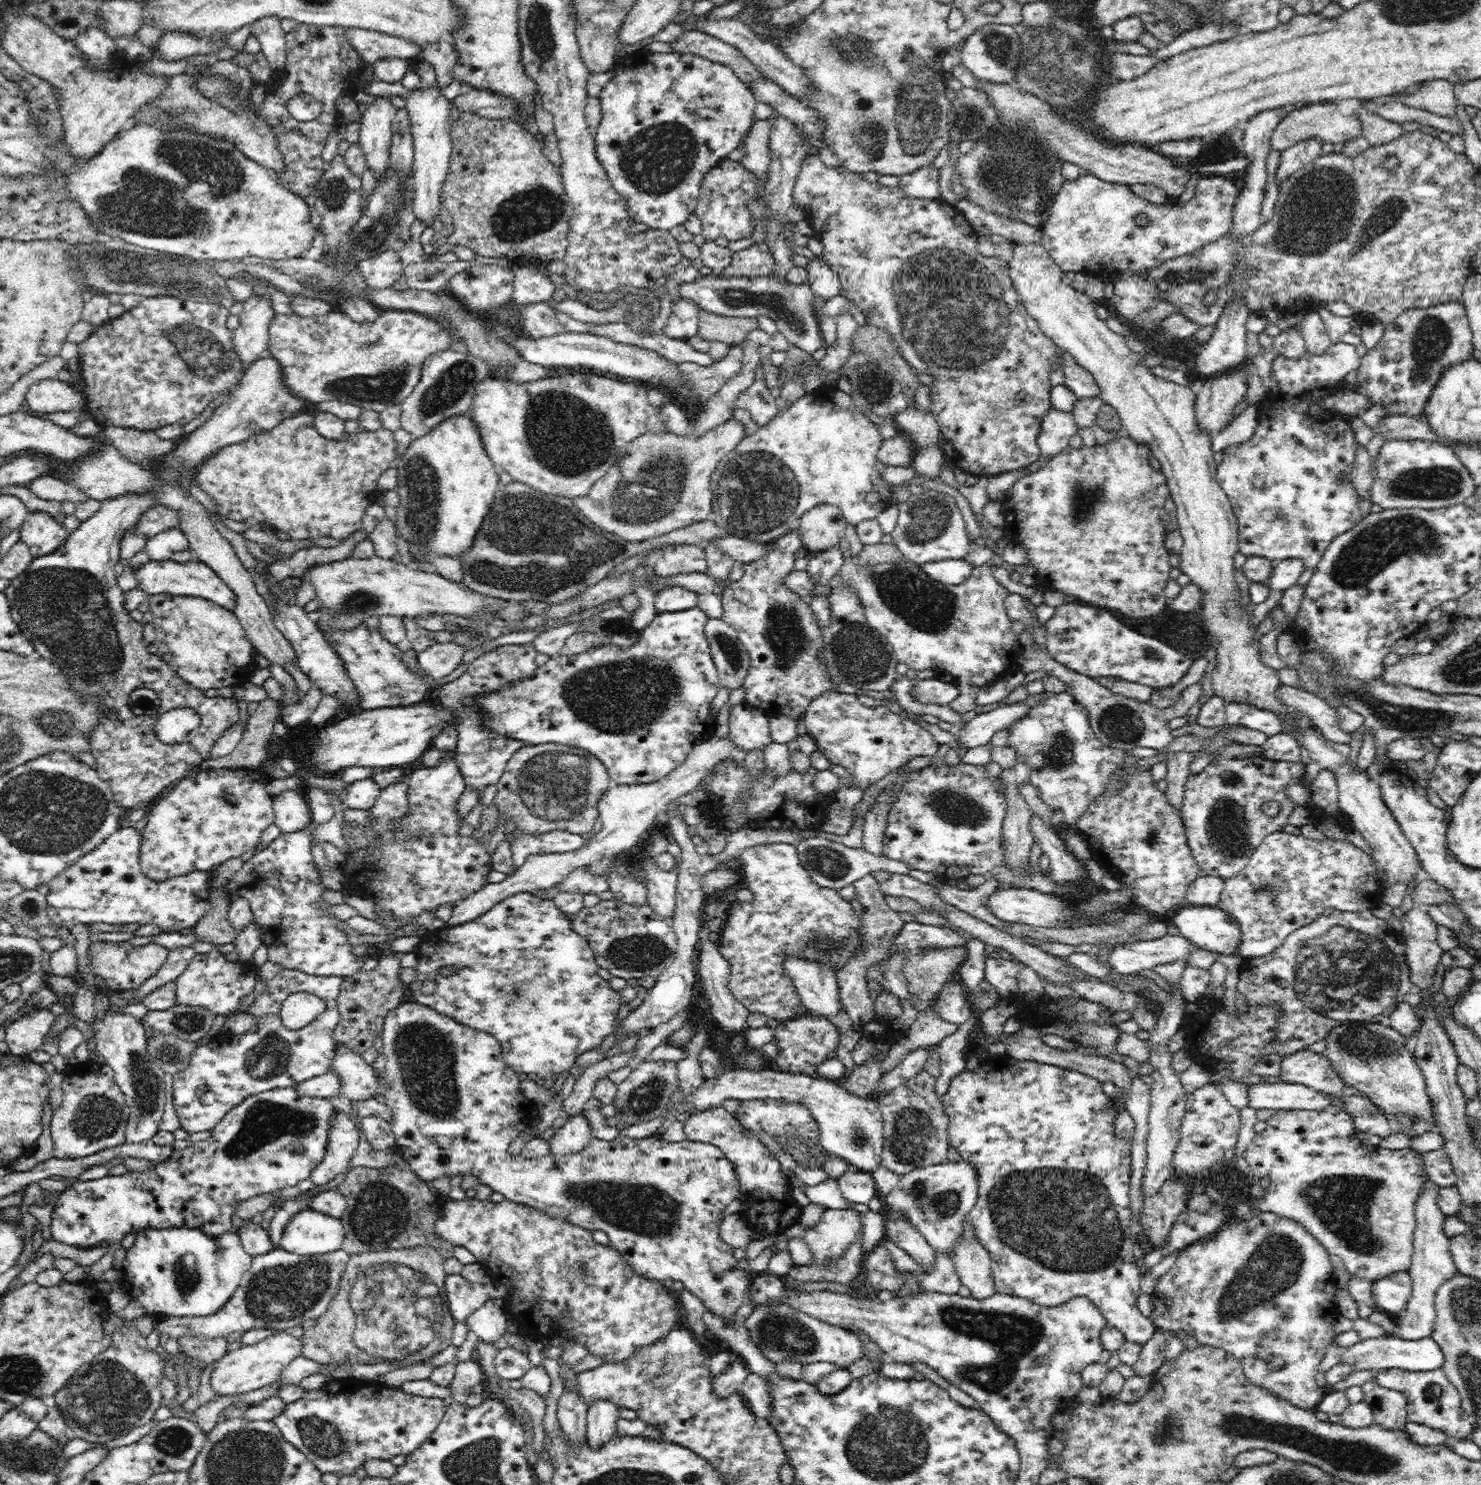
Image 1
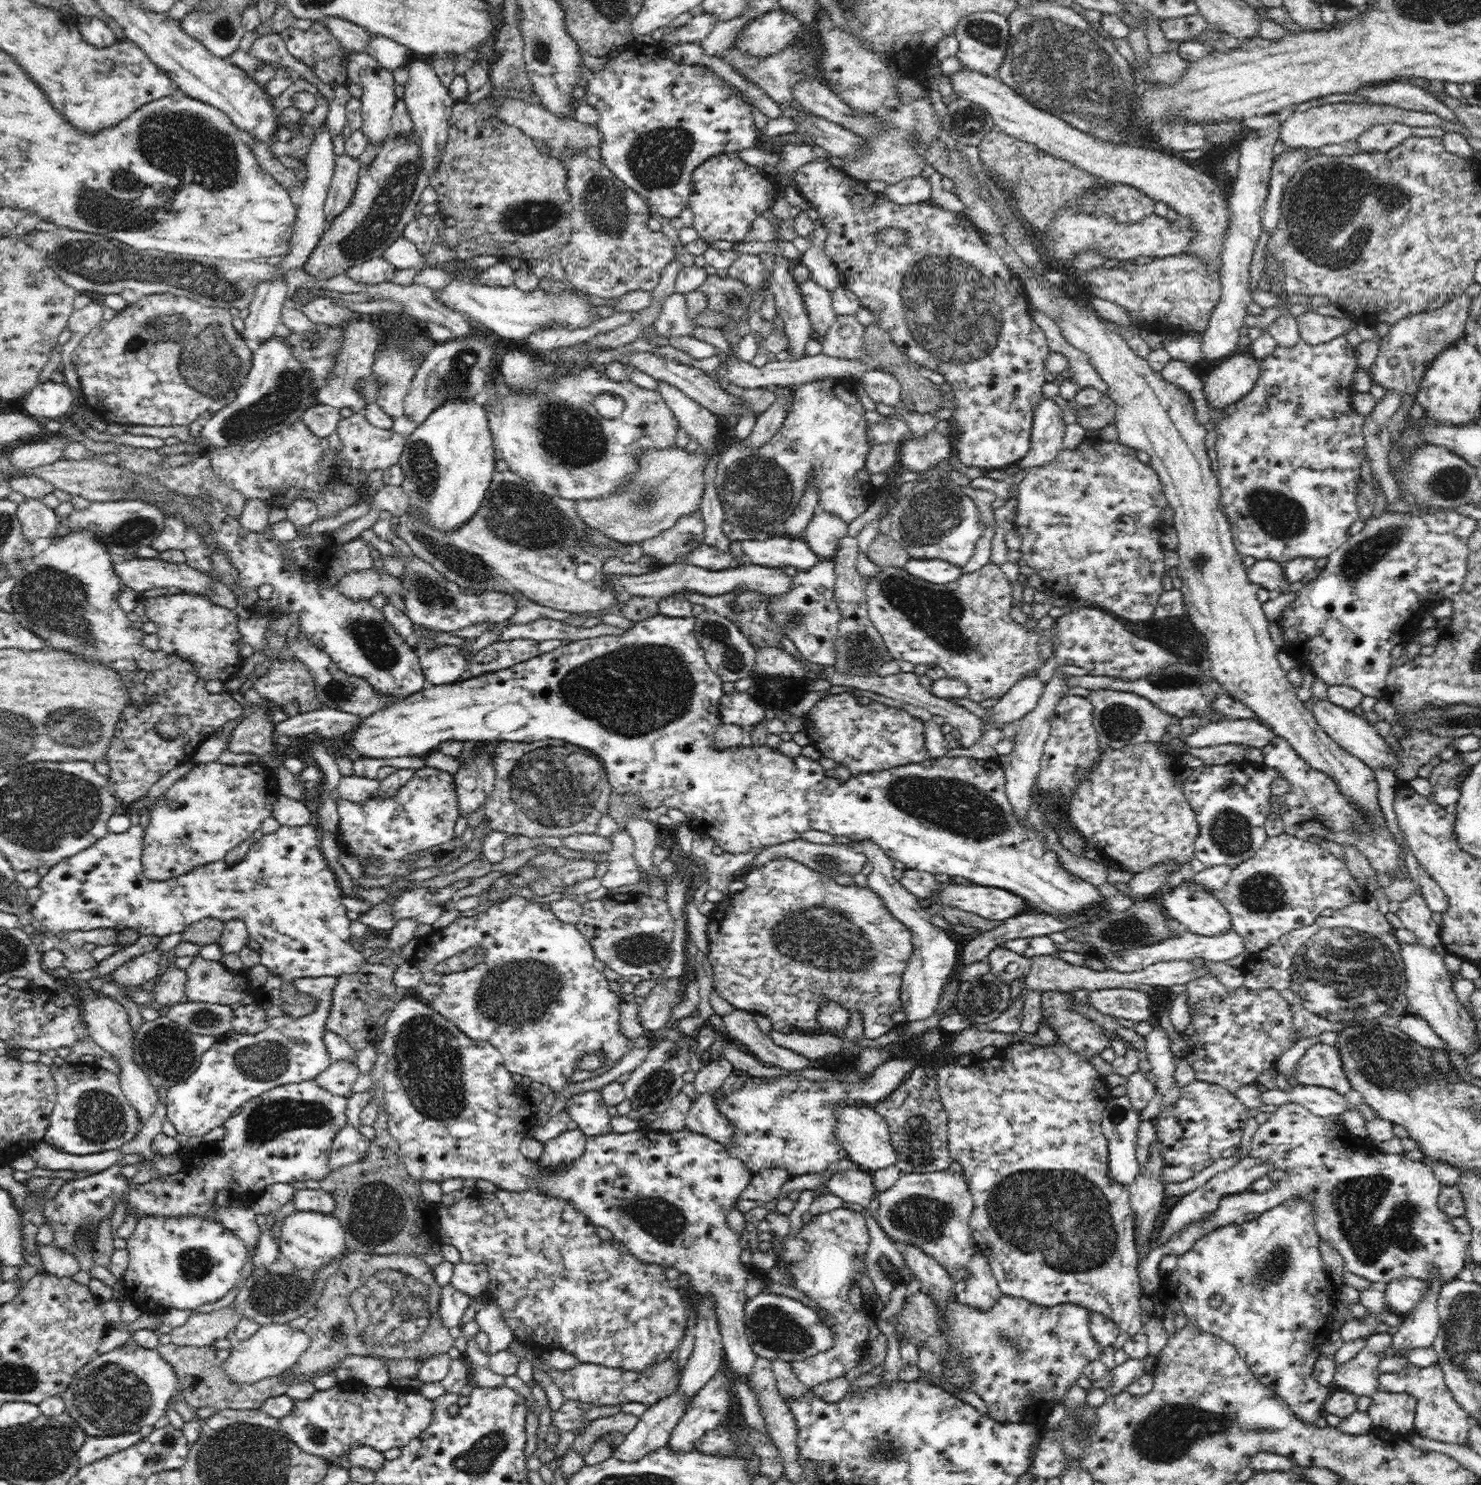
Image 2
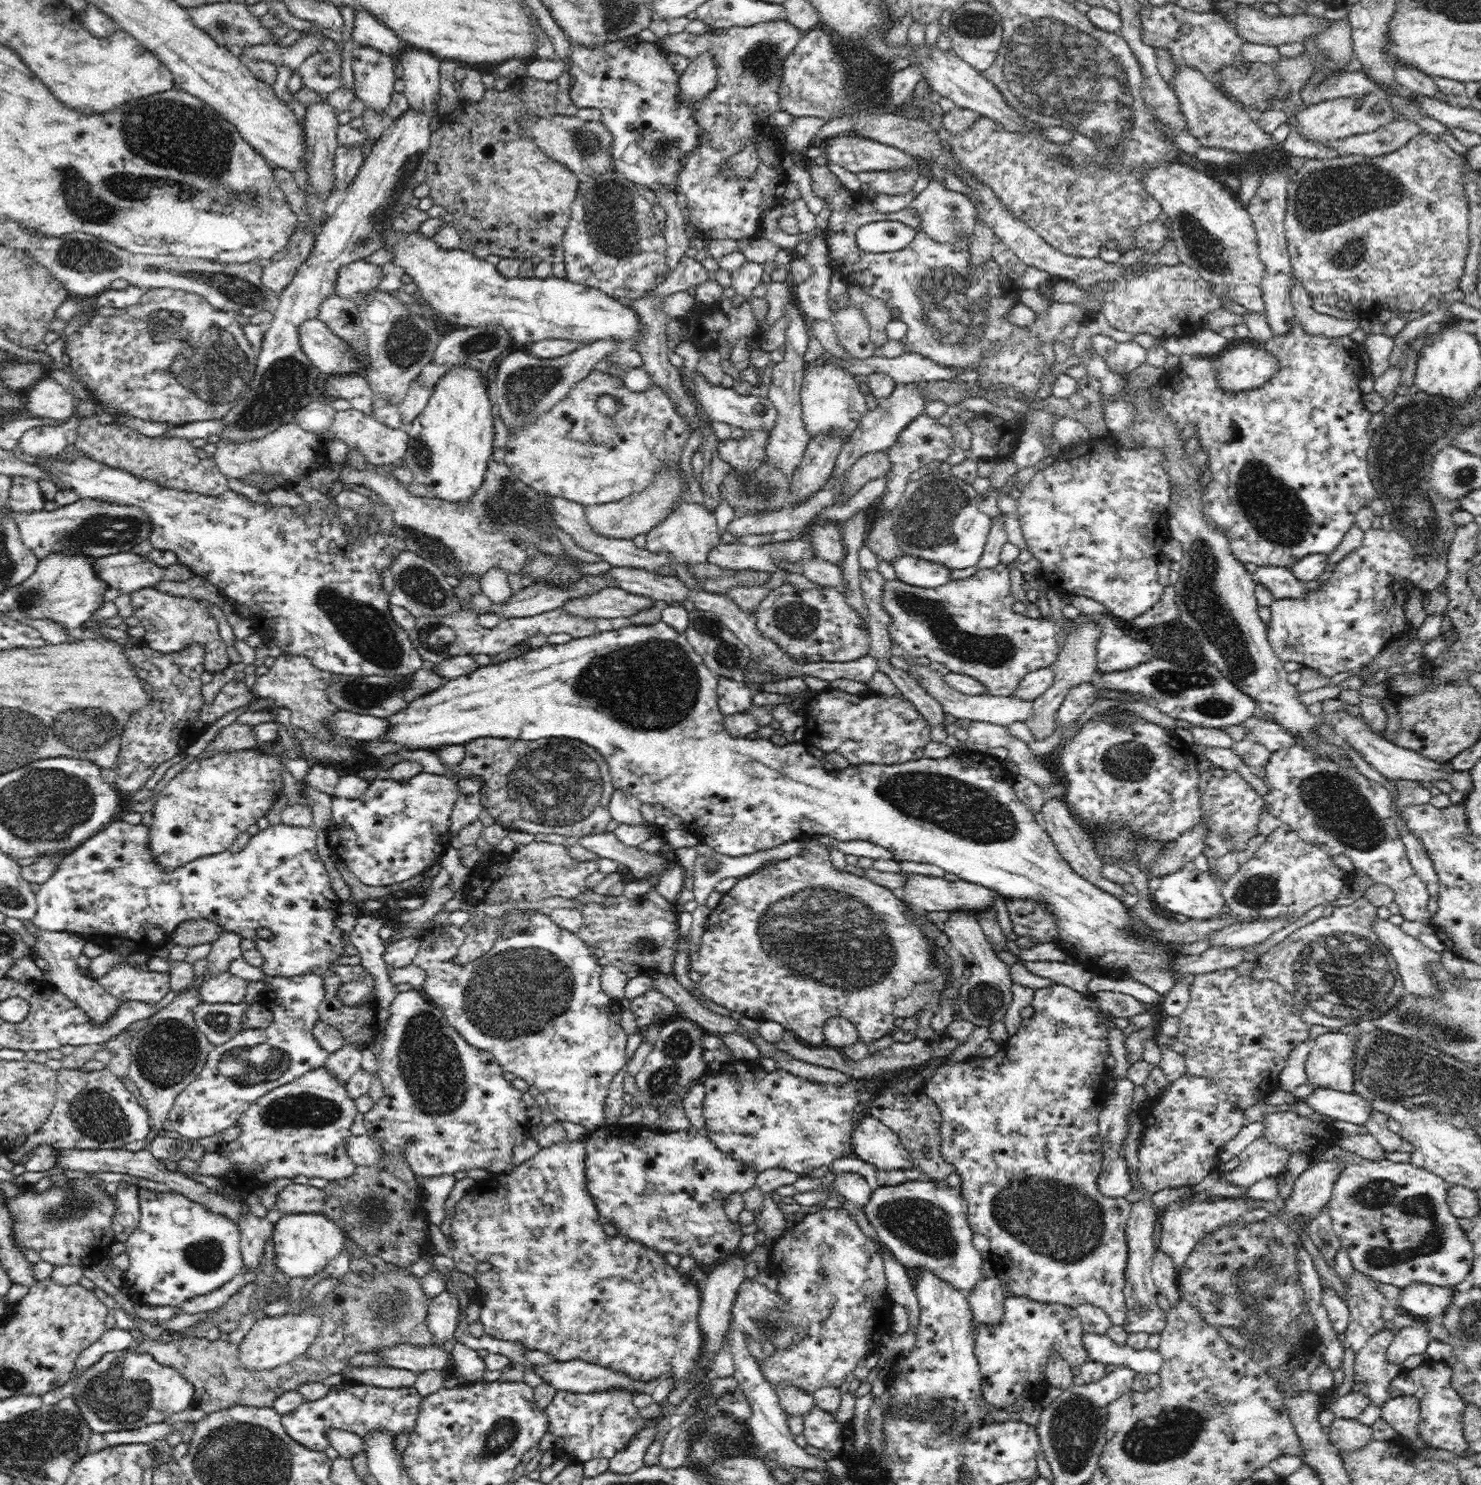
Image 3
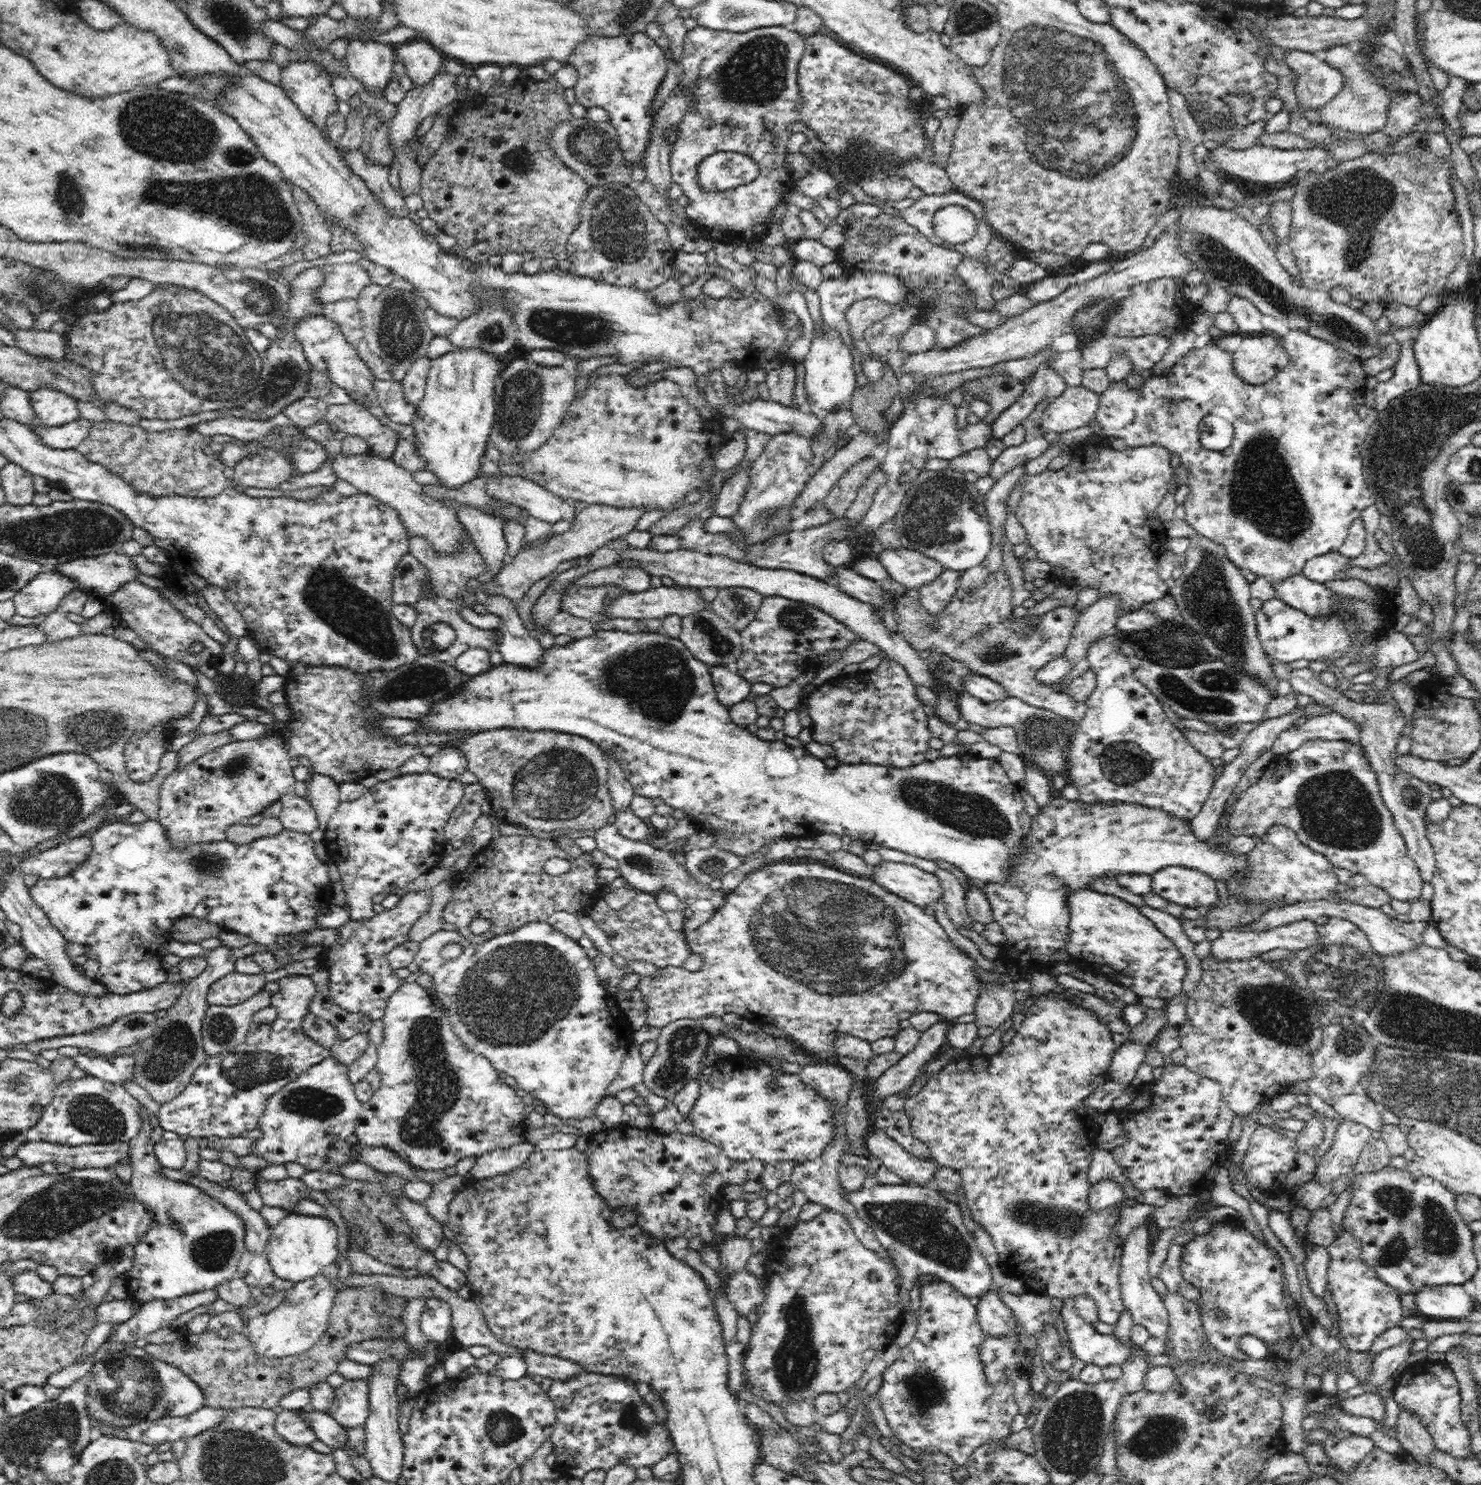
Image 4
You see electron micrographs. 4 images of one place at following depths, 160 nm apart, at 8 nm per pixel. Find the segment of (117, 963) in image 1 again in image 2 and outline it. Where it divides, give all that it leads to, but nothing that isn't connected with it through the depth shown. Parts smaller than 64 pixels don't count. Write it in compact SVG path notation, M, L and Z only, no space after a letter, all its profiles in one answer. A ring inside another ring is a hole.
M157 949L153 952L146 952L146 954L136 956L136 958L128 960L119 968L114 969L112 979L121 986L138 987L155 976L158 972L158 962L161 958L162 955Z

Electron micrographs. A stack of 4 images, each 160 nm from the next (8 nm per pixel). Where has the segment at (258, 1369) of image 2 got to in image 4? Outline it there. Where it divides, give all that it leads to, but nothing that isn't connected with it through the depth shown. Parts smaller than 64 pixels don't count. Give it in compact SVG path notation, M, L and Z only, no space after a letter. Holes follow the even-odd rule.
M320 1273L294 1283L292 1288L286 1289L285 1292L286 1295L279 1306L268 1313L260 1313L247 1322L249 1340L252 1341L256 1356L276 1359L302 1354L322 1338L328 1326L329 1314L338 1294L332 1280Z

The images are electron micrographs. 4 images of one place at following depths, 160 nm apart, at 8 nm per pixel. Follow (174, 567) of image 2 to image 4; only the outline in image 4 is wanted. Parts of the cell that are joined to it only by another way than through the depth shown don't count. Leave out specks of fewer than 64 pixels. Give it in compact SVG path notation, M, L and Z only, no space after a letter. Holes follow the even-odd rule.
M123 552L78 558L54 569L71 578L80 589L87 588L101 595L110 595L127 582L138 579L139 572Z

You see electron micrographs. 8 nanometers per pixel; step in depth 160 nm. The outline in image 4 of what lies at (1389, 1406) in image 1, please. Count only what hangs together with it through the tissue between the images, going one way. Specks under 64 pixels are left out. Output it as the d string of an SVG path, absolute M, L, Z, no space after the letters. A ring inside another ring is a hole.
M1401 1409L1395 1426L1393 1435L1400 1441L1402 1448L1420 1464L1431 1465L1426 1461L1426 1454L1434 1450L1435 1443L1416 1414Z

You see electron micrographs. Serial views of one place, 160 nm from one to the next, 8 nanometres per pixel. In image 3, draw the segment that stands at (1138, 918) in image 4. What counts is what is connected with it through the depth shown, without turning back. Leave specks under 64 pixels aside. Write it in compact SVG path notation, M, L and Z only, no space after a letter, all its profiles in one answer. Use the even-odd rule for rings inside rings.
M661 620L655 624L632 625L616 630L607 630L594 633L582 638L573 638L565 644L550 644L532 648L513 659L499 663L490 663L487 666L478 667L474 672L460 676L455 679L447 679L442 686L432 693L426 694L404 706L400 712L388 716L388 732L380 738L380 741L401 744L408 748L437 751L440 747L452 744L465 745L468 741L475 741L480 737L512 738L525 741L536 741L552 737L570 738L585 742L584 746L592 746L602 758L606 759L609 766L610 780L614 788L628 790L641 804L663 804L664 808L670 808L673 814L678 814L682 818L683 827L687 832L693 833L701 841L707 841L707 845L714 851L725 854L726 856L740 856L742 854L754 854L758 850L770 850L774 846L780 846L784 842L792 840L803 840L807 837L827 834L836 840L848 842L850 840L867 840L884 847L892 853L895 861L906 862L927 862L940 866L944 872L957 874L960 879L981 885L992 890L1004 898L1020 898L1021 900L1037 900L1041 906L1052 910L1053 917L1058 926L1059 938L1056 941L1059 946L1066 951L1066 955L1084 969L1092 974L1116 973L1119 976L1128 974L1132 980L1146 984L1148 988L1156 990L1160 995L1170 992L1175 985L1174 969L1171 968L1177 953L1169 945L1155 944L1144 937L1136 937L1131 934L1131 920L1129 913L1122 900L1112 894L1094 886L1088 880L1082 878L1069 862L1057 851L1056 845L1049 837L1047 832L1036 823L1034 813L1030 811L1024 802L1018 800L1017 794L1013 789L1014 774L1006 770L1005 761L990 755L987 751L973 751L968 748L953 752L946 758L922 757L899 765L875 764L875 765L848 765L836 772L831 770L828 764L814 757L807 749L807 743L794 742L786 745L776 745L770 739L760 736L735 737L724 729L724 715L720 712L718 704L718 683L719 676L714 674L704 662L704 659L693 649L687 641L684 632L678 632Z

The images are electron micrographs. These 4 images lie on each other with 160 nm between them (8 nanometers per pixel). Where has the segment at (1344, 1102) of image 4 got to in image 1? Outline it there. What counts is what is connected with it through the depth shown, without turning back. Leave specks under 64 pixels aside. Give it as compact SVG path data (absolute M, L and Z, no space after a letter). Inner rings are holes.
M1258 1083L1248 1085L1248 1106L1260 1110L1324 1110L1332 1101L1327 1093L1298 1083Z

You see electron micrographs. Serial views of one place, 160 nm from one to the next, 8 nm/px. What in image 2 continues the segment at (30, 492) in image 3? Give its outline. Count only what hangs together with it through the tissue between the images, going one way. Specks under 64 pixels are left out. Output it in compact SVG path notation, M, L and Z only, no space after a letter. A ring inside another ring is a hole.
M26 497L18 505L17 517L24 539L32 544L38 538L56 539L59 517L40 499Z

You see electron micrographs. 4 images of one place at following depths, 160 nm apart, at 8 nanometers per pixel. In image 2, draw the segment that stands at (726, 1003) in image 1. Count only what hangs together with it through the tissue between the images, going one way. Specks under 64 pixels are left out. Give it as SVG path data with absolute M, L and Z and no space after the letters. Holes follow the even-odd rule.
M734 1009L722 1020L726 1032L762 1062L786 1070L806 1070L810 1066L810 1059L789 1048L778 1046L770 1035L765 1035L755 1022L755 1016L746 1010Z

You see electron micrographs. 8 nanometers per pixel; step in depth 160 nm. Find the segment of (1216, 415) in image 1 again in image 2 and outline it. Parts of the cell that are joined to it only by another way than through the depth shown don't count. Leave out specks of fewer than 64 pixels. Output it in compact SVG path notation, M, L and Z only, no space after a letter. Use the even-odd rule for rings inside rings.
M1234 353L1218 366L1216 363L1211 372L1202 377L1209 409L1221 411L1238 402L1253 389L1259 376L1258 361L1252 353Z

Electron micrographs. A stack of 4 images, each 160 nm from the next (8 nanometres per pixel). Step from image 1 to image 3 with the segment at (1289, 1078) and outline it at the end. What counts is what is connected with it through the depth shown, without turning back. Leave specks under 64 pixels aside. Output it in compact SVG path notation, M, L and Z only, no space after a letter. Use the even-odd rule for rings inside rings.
M1354 1029L1328 1031L1316 1037L1305 1062L1307 1084L1314 1089L1330 1088L1352 1093L1354 1091L1354 1050L1356 1050L1357 1037Z

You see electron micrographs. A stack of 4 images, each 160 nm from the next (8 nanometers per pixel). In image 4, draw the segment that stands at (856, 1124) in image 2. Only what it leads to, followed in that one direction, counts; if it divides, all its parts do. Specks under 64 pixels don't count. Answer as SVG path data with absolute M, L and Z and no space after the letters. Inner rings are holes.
M872 1128L867 1133L866 1145L870 1157L879 1158L882 1166L901 1177L906 1184L933 1185L939 1165L906 1152L906 1149L890 1138L886 1131Z

